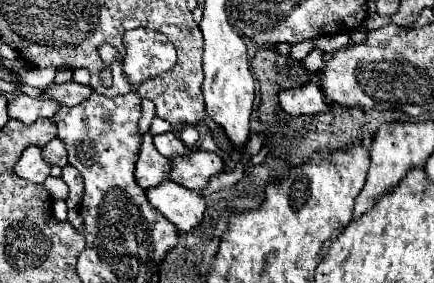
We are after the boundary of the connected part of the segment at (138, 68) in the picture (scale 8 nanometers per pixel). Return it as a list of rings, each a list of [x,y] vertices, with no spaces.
[[[135,28],[123,34],[125,58],[123,70],[133,86],[151,76],[163,74],[175,64],[175,48],[165,34],[149,28]]]

